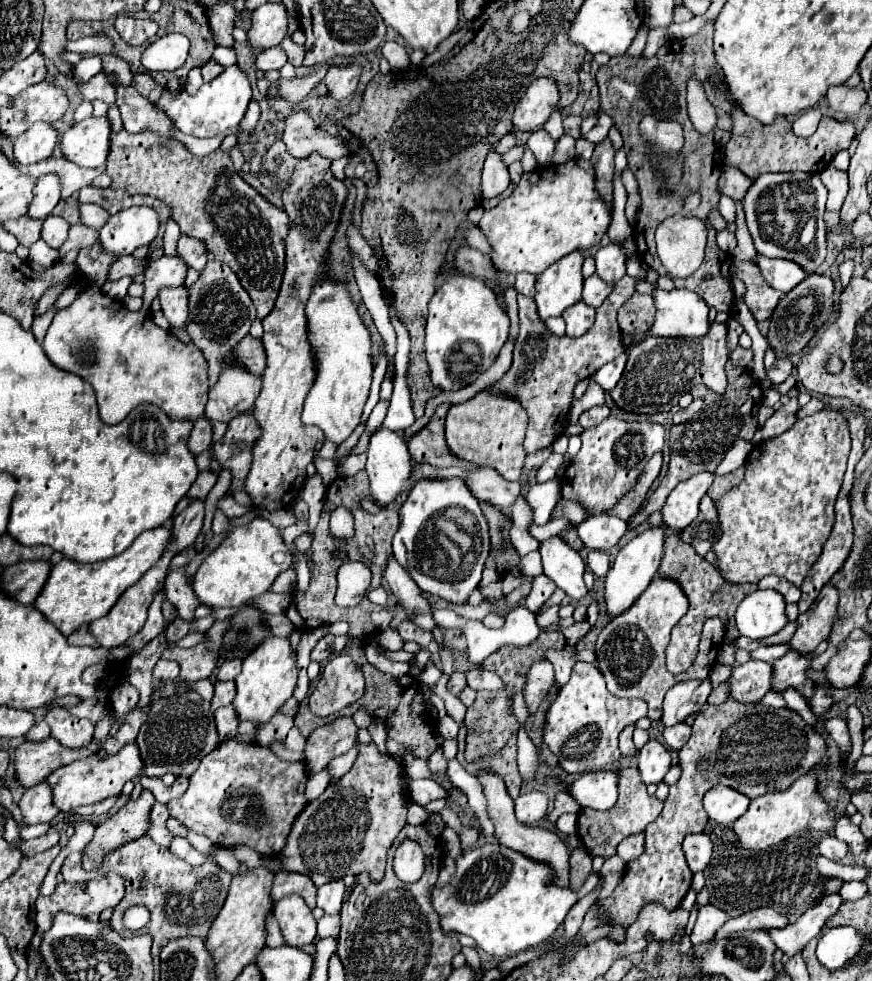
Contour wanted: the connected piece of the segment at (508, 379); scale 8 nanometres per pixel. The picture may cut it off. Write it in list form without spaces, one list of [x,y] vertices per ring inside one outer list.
[[[624,276],[619,280],[611,294],[607,296],[607,300],[597,308],[595,324],[587,330],[587,334],[579,338],[555,336],[551,330],[545,328],[545,324],[539,322],[535,300],[521,294],[517,296],[521,330],[513,350],[513,366],[497,382],[497,392],[507,392],[519,398],[519,402],[523,402],[523,408],[529,414],[529,426],[527,426],[525,444],[523,444],[527,452],[547,448],[553,444],[557,436],[563,434],[563,430],[567,428],[567,410],[573,400],[575,384],[591,376],[603,364],[627,352],[627,346],[623,344],[621,328],[617,324],[617,310],[631,298],[637,284],[639,280],[631,276]]]

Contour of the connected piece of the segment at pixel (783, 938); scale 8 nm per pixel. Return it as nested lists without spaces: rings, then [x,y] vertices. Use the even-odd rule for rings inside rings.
[[[839,894],[825,896],[813,908],[809,908],[803,916],[799,916],[793,924],[789,924],[785,928],[773,928],[773,930],[767,930],[767,932],[769,932],[771,940],[775,942],[775,946],[779,950],[793,956],[811,938],[821,934],[823,926],[827,924],[831,914],[835,914],[835,910],[839,910],[841,902],[843,902],[843,898]]]

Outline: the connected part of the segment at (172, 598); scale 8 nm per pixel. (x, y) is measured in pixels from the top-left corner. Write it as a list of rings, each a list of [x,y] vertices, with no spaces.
[[[179,568],[165,578],[165,596],[177,608],[183,620],[193,620],[193,612],[199,606],[191,586],[185,582],[185,568]]]

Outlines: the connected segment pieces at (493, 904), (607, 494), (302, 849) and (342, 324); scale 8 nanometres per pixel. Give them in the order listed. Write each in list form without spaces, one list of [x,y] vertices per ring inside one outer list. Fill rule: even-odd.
[[[445,828],[441,838],[443,838],[443,846],[447,854],[457,862],[457,872],[453,880],[443,890],[433,888],[433,906],[441,914],[441,926],[445,932],[455,930],[455,932],[471,936],[477,942],[477,946],[491,956],[513,956],[517,952],[523,952],[547,942],[555,934],[559,924],[565,920],[569,908],[591,892],[599,880],[598,874],[592,872],[580,892],[575,894],[569,888],[549,884],[549,880],[553,878],[553,870],[547,864],[537,862],[507,846],[501,846],[499,842],[483,844],[475,850],[461,850],[457,834],[451,828]]]
[[[609,416],[595,430],[583,430],[583,446],[567,466],[561,480],[561,498],[575,500],[583,506],[587,516],[609,512],[629,490],[635,488],[643,468],[655,452],[663,448],[665,428],[655,422],[627,422]]]
[[[359,744],[359,754],[353,764],[353,768],[339,780],[331,782],[329,788],[315,800],[309,802],[303,812],[295,818],[287,844],[283,852],[279,854],[279,860],[283,864],[283,870],[305,874],[313,880],[313,884],[319,888],[327,882],[341,880],[343,876],[369,872],[371,880],[383,878],[385,862],[387,862],[387,846],[383,842],[391,842],[397,838],[399,830],[405,826],[405,816],[409,810],[409,802],[405,800],[405,768],[403,762],[393,754],[381,754],[375,744]]]
[[[331,278],[321,282],[307,302],[307,328],[311,336],[311,346],[319,352],[315,352],[315,386],[305,400],[301,420],[305,424],[319,426],[325,434],[325,440],[331,440],[335,446],[339,446],[361,422],[363,406],[369,398],[373,372],[369,332],[343,284],[337,284]]]

